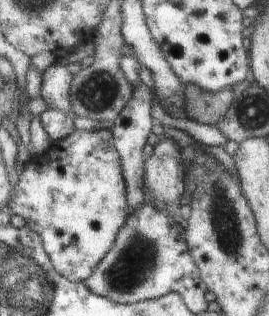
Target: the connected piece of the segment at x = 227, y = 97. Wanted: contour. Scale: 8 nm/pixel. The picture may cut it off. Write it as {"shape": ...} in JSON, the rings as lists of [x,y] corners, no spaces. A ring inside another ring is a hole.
{"shape":[[[190,83],[185,86],[189,118],[199,123],[214,124],[218,127],[230,112],[235,101],[232,87],[215,93]]]}

